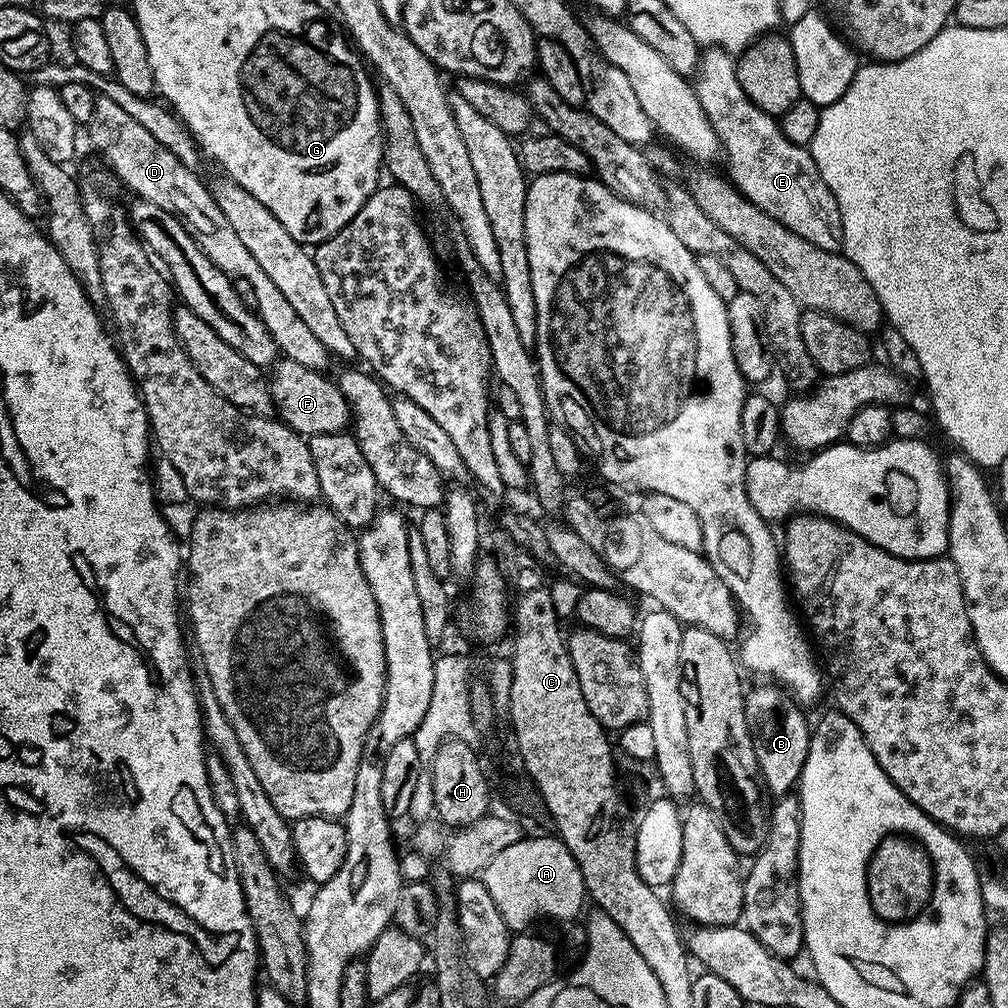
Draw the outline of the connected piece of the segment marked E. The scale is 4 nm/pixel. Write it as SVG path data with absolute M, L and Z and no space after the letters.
M708 48L700 57L700 67L694 77L694 87L698 102L702 102L702 110L706 110L706 118L710 118L710 126L714 128L714 134L718 134L723 159L728 159L728 170L726 170L726 174L732 183L736 185L736 189L738 189L750 202L754 202L762 210L766 210L766 214L770 214L770 218L782 222L782 226L786 226L790 230L794 230L794 234L806 238L806 242L814 242L814 246L822 246L822 250L840 252L844 247L842 218L838 214L838 202L834 198L830 186L826 186L826 182L822 182L822 174L818 174L818 166L814 162L811 151L809 151L805 145L790 142L790 138L786 138L786 134L782 134L779 119L770 114L766 114L762 110L758 110L758 106L754 106L754 102L750 102L750 98L746 98L746 90L742 90L742 82L738 82L736 60L733 59L729 53L721 52L719 48Z

